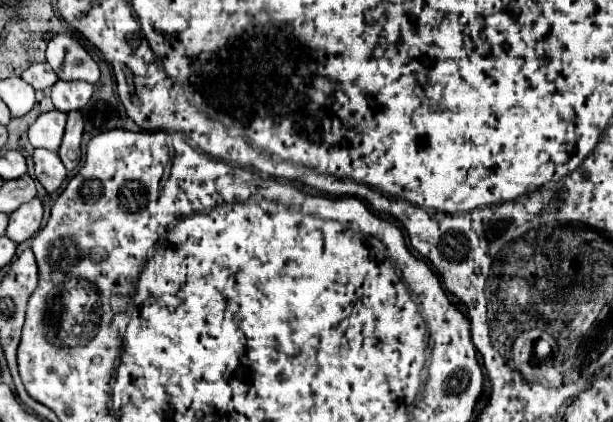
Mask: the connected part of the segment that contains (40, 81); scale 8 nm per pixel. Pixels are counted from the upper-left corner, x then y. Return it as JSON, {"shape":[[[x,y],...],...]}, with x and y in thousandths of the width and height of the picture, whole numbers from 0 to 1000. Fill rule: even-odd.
{"shape":[[[57,149],[51,159],[44,159],[34,182],[54,206],[54,211],[80,211],[93,197],[93,178],[90,168],[80,159],[80,149]]]}

